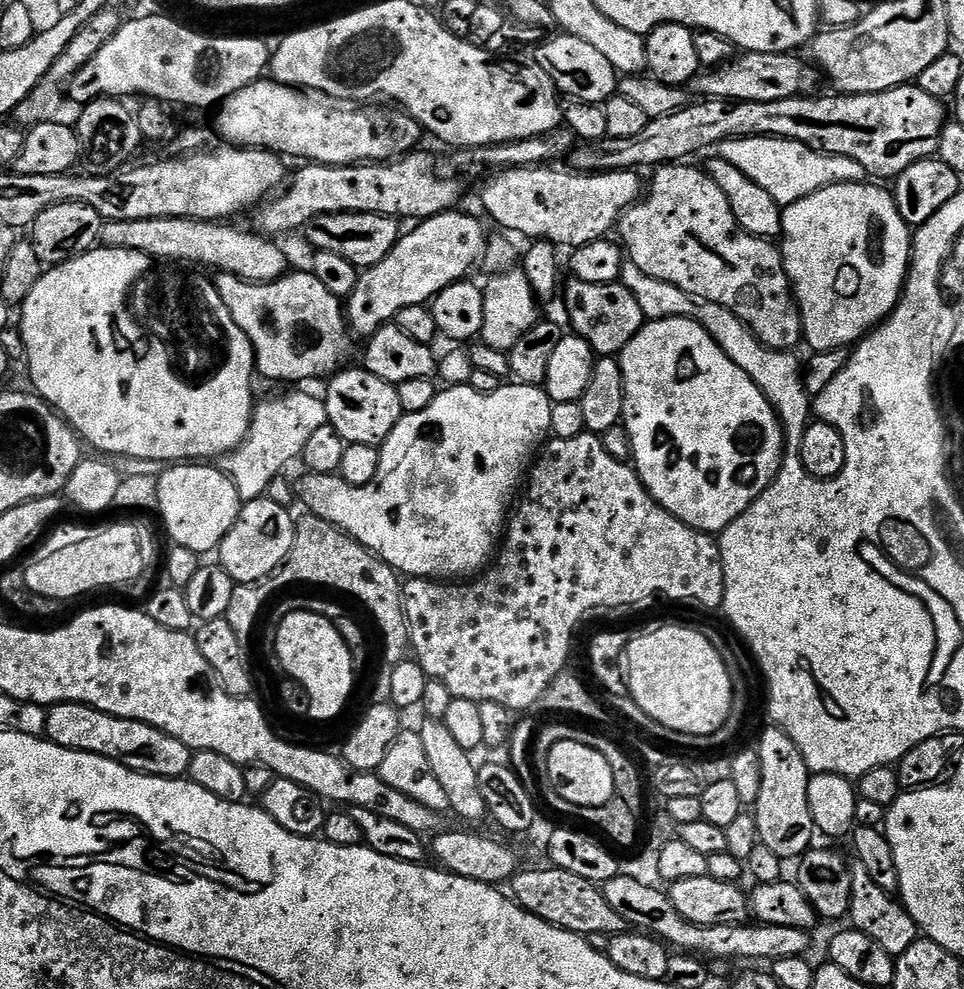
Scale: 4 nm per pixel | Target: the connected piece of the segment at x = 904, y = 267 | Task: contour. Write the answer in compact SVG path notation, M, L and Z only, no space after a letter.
M849 182L846 184L831 184L798 202L787 205L783 209L784 227L782 229L782 255L784 257L784 269L788 275L788 281L792 284L792 290L796 303L800 306L800 317L804 323L803 343L812 347L813 353L834 351L836 348L848 348L855 345L857 341L868 335L873 328L884 323L891 316L896 304L900 301L900 293L904 291L904 281L908 278L908 269L912 258L912 246L914 243L913 233L910 226L898 214L895 195L884 188L879 188L879 183Z

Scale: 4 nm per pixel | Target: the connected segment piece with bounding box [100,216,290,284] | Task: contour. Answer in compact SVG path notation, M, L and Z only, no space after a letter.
M177 216L109 220L100 231L100 244L106 248L138 250L153 261L158 258L178 258L192 266L216 268L217 273L229 272L257 284L269 284L270 281L280 279L289 271L288 256L276 245L275 239L256 230L243 232L242 229L231 228L228 224L231 223L183 220Z

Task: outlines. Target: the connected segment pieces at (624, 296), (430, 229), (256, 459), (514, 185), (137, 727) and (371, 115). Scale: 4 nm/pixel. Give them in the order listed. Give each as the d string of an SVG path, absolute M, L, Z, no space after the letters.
M575 278L569 281L564 300L568 303L571 331L586 340L597 357L616 356L646 323L642 306L638 306L638 298L634 298L634 294L630 294L630 290L622 282L591 284Z
M460 211L419 221L413 232L401 235L382 262L360 272L355 290L346 300L346 319L357 337L371 338L385 324L395 321L406 306L427 305L443 288L461 283L467 277L464 275L481 263L489 233L484 233L484 224L478 217Z
M288 392L285 396L272 396L269 400L262 401L261 404L259 401L253 407L252 424L248 427L248 433L244 440L231 452L227 453L222 460L223 471L227 472L230 479L234 482L241 501L247 502L261 499L267 493L264 491L271 486L272 479L291 460L299 461L303 457L307 440L326 423L328 423L326 406L319 395L311 396L308 392Z
M560 166L505 168L489 175L492 177L480 192L480 204L502 227L512 232L521 232L536 240L549 240L561 249L575 250L607 237L611 233L608 231L617 227L622 213L641 199L642 184L640 188L635 171L568 172L563 172Z
M74 702L53 704L47 709L47 714L44 736L58 746L113 760L147 776L165 776L171 780L187 777L193 749L146 722L118 718L89 704Z
M261 78L220 101L215 109L216 132L224 139L221 141L237 148L267 148L285 157L297 156L300 162L318 164L391 162L408 155L419 145L416 143L422 137L422 129L416 119L396 106L372 107L376 106L346 106L345 101L335 100L324 92L292 88L271 78Z

